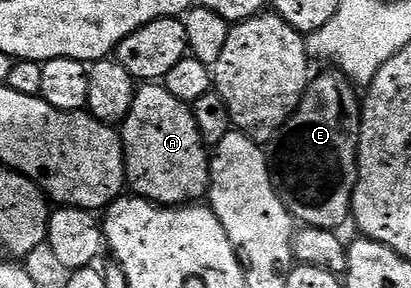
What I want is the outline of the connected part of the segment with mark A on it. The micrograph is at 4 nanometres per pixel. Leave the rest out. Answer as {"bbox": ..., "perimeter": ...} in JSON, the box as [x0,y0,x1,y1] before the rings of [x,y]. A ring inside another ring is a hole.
{"bbox":[121,82,211,206],"perimeter":[[[147,82],[136,91],[133,106],[121,125],[123,157],[127,163],[127,184],[130,191],[143,196],[152,204],[182,206],[202,201],[211,186],[211,160],[209,148],[199,133],[194,111],[181,103],[162,83]]]}

